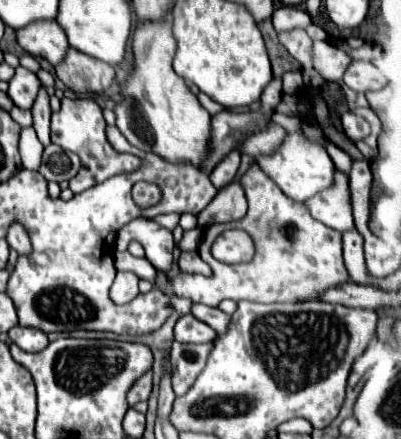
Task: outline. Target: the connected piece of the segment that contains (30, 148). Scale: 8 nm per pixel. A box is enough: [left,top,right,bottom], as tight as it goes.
[19,127,43,171]

